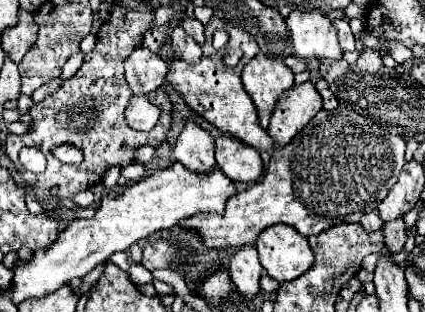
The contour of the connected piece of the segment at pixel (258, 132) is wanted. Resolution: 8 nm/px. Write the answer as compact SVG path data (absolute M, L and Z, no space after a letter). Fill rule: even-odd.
M213 16L211 22L205 26L205 44L201 46L201 50L203 50L203 56L201 56L199 64L187 64L181 58L171 56L169 62L167 62L167 76L165 76L167 84L175 90L175 94L179 94L185 100L185 104L193 112L197 112L201 118L205 118L211 126L219 128L223 134L229 134L229 136L237 138L239 142L243 142L247 146L253 146L259 152L271 150L273 148L273 140L267 134L267 130L259 128L259 120L255 120L255 108L251 108L251 100L247 100L247 94L243 92L243 84L239 80L243 66L259 52L259 46L255 42L255 38L249 32L245 32L241 28L235 28L235 26L229 26L221 18ZM219 28L225 28L231 38L229 38L225 48L215 50L211 46L211 34L215 30L219 30ZM229 48L241 48L243 50L243 58L241 58L239 66L235 66L235 68L227 68L221 62L223 54Z

